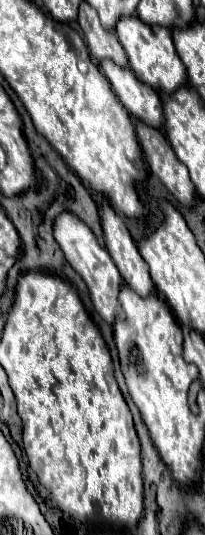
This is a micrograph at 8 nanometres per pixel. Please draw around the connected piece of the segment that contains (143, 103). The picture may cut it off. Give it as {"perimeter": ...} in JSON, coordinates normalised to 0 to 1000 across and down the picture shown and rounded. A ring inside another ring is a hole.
{"perimeter":[[[488,114],[488,129],[634,215],[702,226],[712,234],[790,237],[790,189],[761,166],[702,159],[634,125],[576,125],[556,114]]]}

